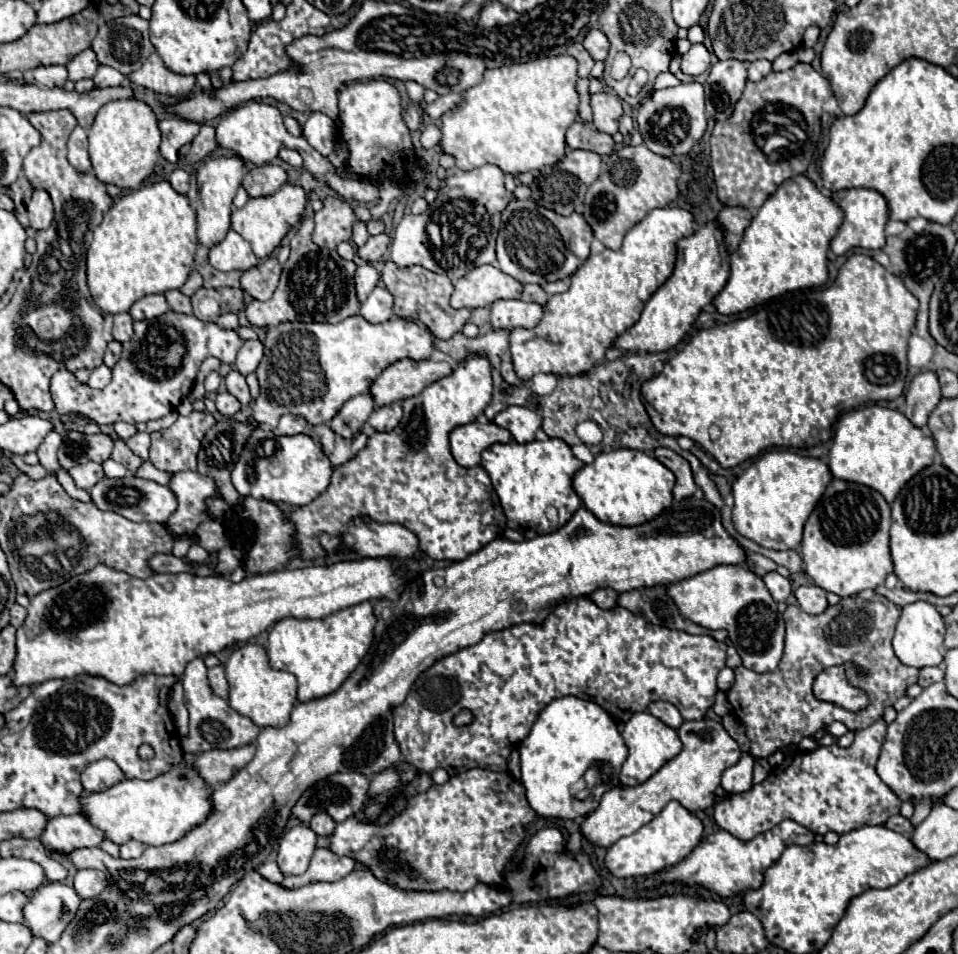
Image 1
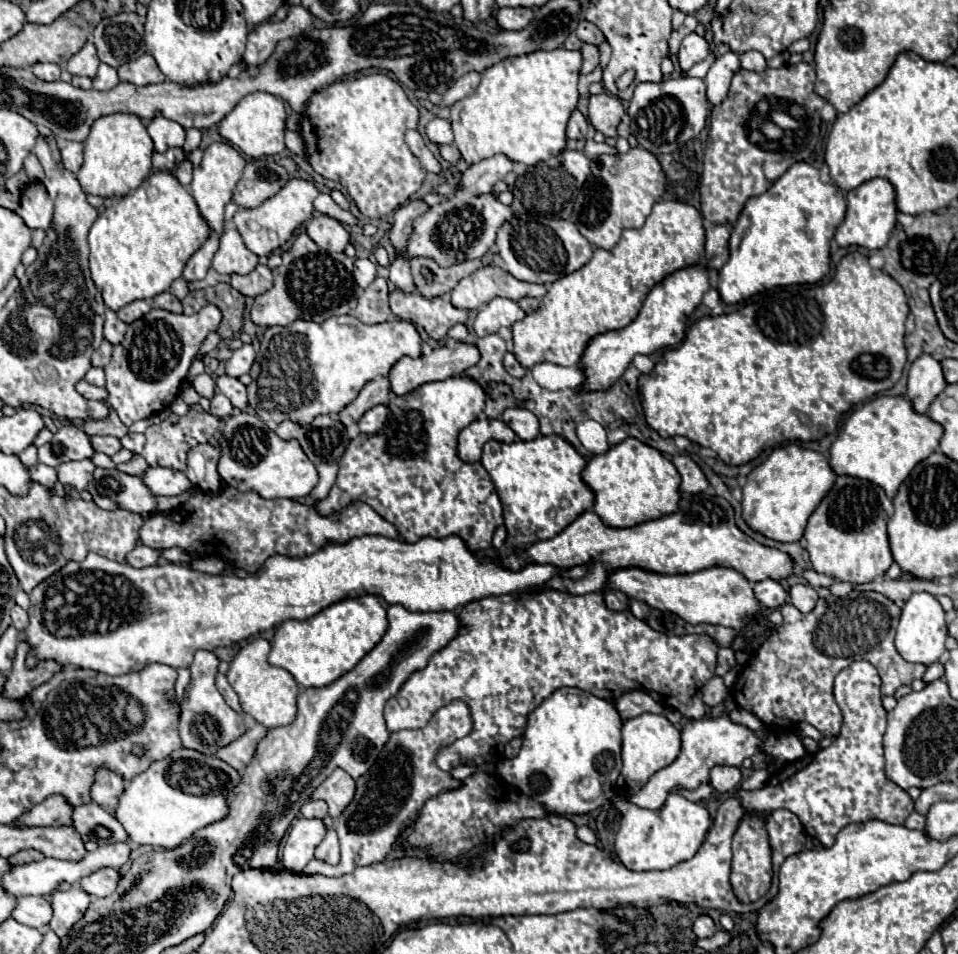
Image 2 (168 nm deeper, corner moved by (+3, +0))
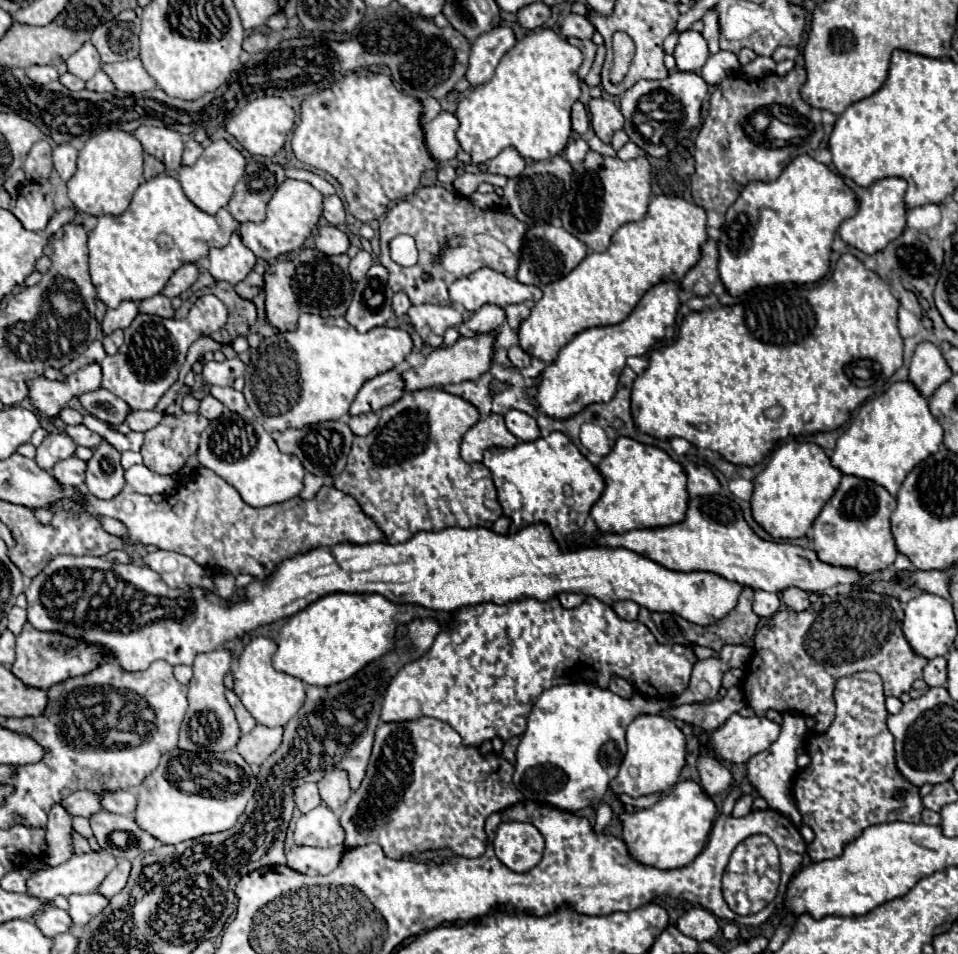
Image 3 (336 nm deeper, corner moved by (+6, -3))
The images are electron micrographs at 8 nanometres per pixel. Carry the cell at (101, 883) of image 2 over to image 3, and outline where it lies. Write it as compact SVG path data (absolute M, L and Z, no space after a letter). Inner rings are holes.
M128 859L120 861L120 863L108 873L108 877L104 879L104 883L100 885L98 891L100 891L104 897L114 897L116 893L120 893L120 891L126 887L130 869L132 869L132 863L130 863Z

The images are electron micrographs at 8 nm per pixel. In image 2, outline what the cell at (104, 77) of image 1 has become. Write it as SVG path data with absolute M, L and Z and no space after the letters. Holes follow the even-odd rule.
M101 64L97 76L93 78L93 88L95 88L95 90L111 90L111 88L117 86L117 84L119 84L117 70L111 68L111 66L107 66L107 64Z

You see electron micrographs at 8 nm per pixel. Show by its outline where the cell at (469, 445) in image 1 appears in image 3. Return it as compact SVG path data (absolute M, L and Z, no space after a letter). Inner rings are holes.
M488 415L484 419L480 419L472 429L468 429L468 433L464 435L462 439L462 459L468 461L468 463L474 463L474 461L482 461L482 453L488 449L488 447L514 447L518 443L518 439L506 429L504 425L504 417L502 415Z

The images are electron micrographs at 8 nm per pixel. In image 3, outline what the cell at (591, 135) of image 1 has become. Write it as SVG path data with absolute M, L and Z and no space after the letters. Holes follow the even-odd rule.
M576 101L576 103L572 105L572 129L574 129L576 133L586 133L588 125L590 125L588 111L586 111L586 107L584 107L580 101Z

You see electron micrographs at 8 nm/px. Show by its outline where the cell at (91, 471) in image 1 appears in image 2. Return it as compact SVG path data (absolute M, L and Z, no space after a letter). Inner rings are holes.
M91 460L65 462L57 468L57 472L59 472L59 482L61 484L71 484L77 492L81 492L91 482L93 472L95 472L95 464Z

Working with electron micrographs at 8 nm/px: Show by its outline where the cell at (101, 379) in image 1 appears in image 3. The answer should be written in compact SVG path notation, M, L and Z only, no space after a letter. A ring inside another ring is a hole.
M90 363L62 381L50 381L46 377L38 377L26 381L26 387L28 387L28 399L36 407L40 417L54 421L58 413L70 403L70 399L100 389L100 381L102 381L100 365Z

